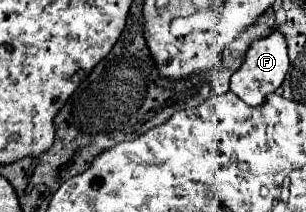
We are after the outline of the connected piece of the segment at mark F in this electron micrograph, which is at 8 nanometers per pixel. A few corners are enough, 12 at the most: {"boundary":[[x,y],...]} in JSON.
{"boundary":[[271,32],[249,44],[231,92],[259,106],[289,70],[287,40]]}

